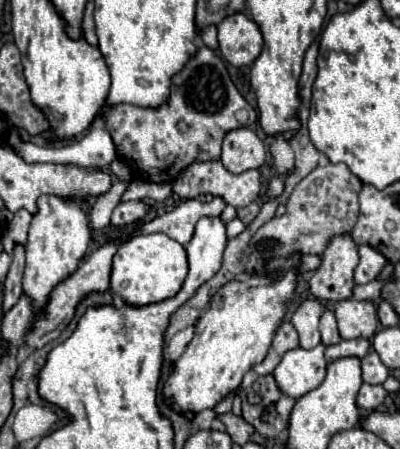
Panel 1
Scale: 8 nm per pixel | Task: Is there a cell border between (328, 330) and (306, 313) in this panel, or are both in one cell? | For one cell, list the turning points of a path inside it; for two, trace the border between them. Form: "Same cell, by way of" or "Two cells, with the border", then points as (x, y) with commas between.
Two cells, with the border (321, 344), (319, 322), (322, 318), (322, 315), (329, 308)

